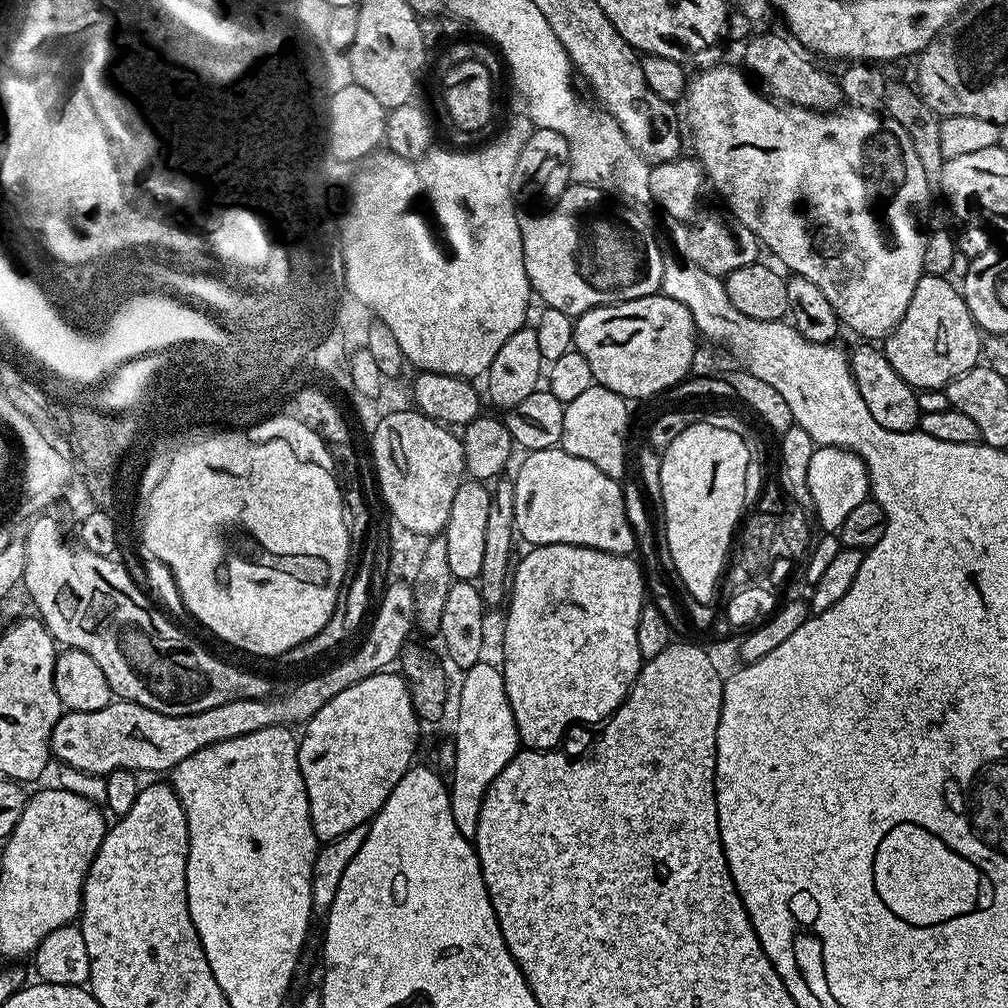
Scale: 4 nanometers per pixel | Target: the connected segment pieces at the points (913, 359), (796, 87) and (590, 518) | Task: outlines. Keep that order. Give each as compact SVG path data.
M921 276L896 327L883 337L884 357L917 390L940 390L982 360L982 332L966 306L961 289L942 276Z
M791 30L783 31L764 32L761 36L754 37L745 46L744 58L753 72L751 72L751 75L777 101L785 104L797 104L803 108L814 108L817 110L835 110L841 107L845 100L844 92L840 89L839 82L830 73L823 72L812 61L814 59L813 53L805 48L804 43L796 37L795 32Z
M559 446L555 448L547 448L546 450L538 450L537 452L528 452L525 460L521 462L520 469L514 475L514 518L516 519L516 531L519 539L525 540L528 546L539 546L542 544L577 544L579 548L593 548L599 552L609 552L615 556L629 555L636 547L636 539L634 538L634 530L630 526L630 522L626 518L626 506L624 505L624 489L621 481L610 478L606 474L602 474L602 470L598 470L598 466L586 462L586 458L574 458L574 454L570 454Z

